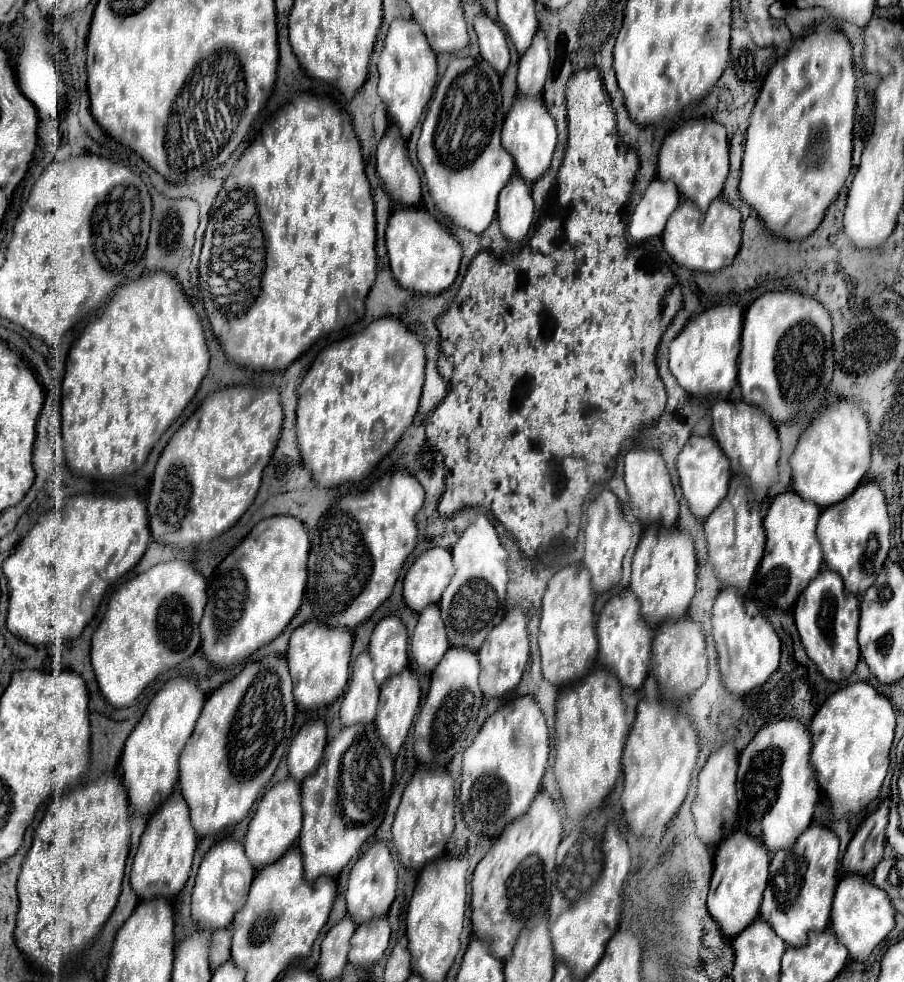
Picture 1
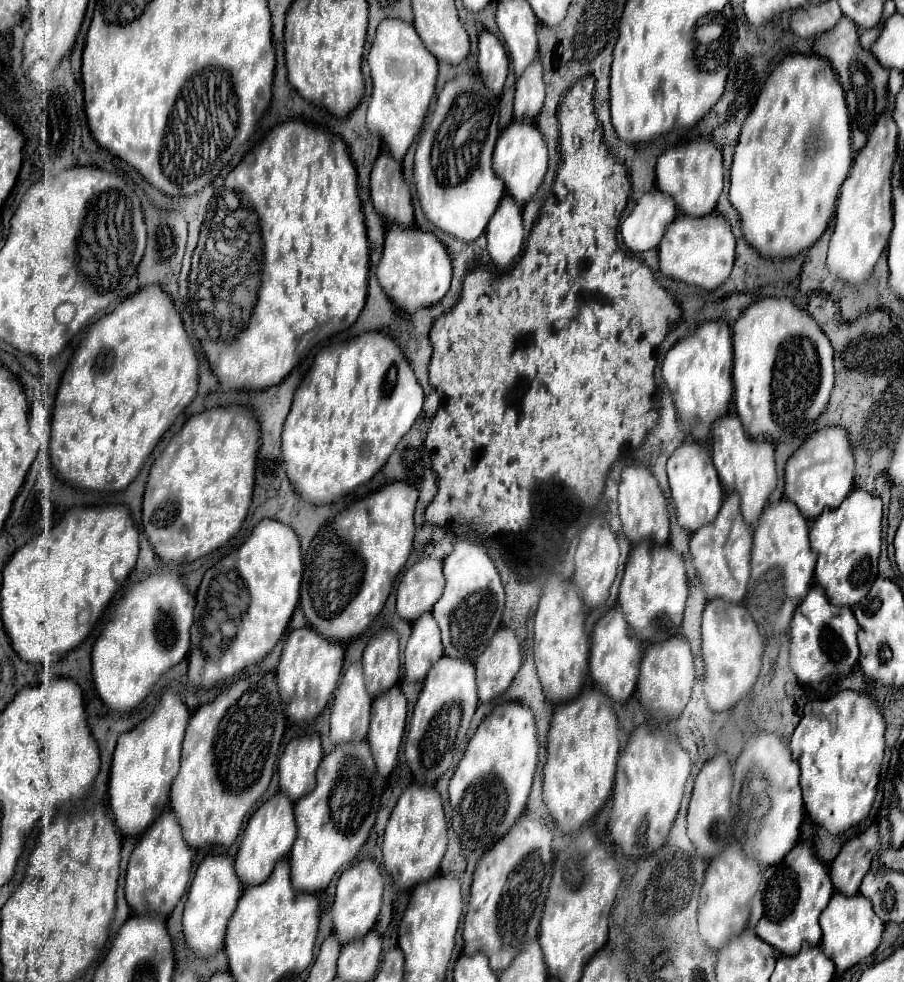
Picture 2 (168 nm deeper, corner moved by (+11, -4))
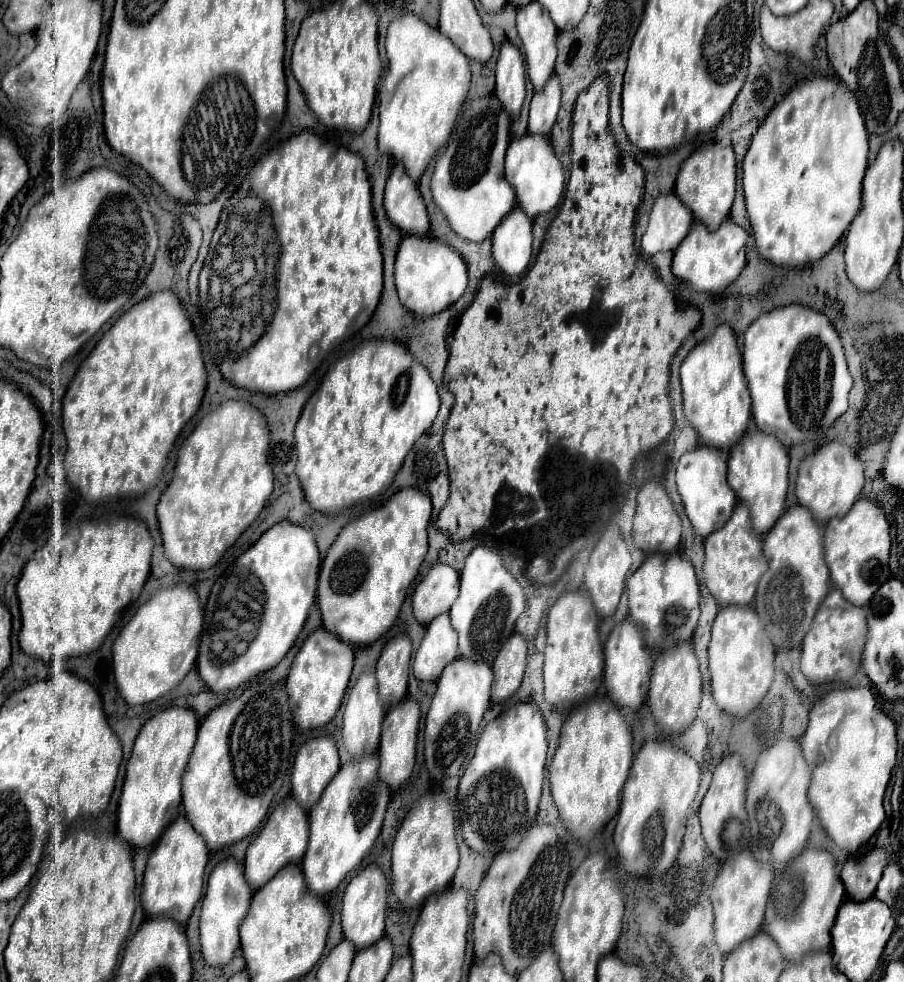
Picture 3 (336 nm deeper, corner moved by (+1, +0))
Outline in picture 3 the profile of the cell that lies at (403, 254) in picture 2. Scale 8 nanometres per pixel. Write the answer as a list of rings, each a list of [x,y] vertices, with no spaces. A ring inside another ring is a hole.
[[[408,234],[400,242],[400,250],[396,254],[396,272],[394,272],[396,290],[400,302],[414,314],[420,316],[434,316],[444,308],[452,306],[466,290],[468,274],[462,256],[446,242],[430,238],[430,236],[416,236]]]

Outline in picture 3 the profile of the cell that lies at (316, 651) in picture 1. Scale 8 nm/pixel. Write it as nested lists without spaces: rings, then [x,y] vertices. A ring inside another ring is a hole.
[[[318,628],[304,640],[286,678],[286,692],[290,698],[294,724],[300,730],[320,728],[334,718],[334,714],[342,704],[346,686],[350,680],[352,664],[354,664],[352,646],[346,642],[340,642],[340,638],[336,638],[334,634],[328,634],[328,630]]]

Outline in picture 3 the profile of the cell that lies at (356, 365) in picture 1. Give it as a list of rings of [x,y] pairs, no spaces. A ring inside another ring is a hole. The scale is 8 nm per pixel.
[[[364,340],[350,354],[334,362],[318,390],[306,402],[296,424],[296,476],[310,506],[324,514],[336,514],[362,498],[386,490],[400,470],[412,444],[432,426],[440,408],[438,390],[428,370],[398,342]]]

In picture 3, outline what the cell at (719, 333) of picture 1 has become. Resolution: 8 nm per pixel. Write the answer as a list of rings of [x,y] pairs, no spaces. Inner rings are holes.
[[[728,324],[718,326],[688,352],[680,366],[680,384],[684,394],[684,416],[694,426],[700,440],[704,440],[702,444],[730,450],[746,430],[750,418],[750,392],[742,372],[738,340]]]

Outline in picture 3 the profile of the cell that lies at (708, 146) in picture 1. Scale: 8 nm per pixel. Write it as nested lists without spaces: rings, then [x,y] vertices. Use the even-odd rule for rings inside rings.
[[[710,142],[704,146],[698,146],[680,166],[676,176],[674,194],[692,210],[694,218],[698,222],[704,222],[708,230],[716,230],[720,226],[722,218],[730,214],[730,206],[734,202],[736,192],[736,160],[730,146],[724,146],[720,142]]]

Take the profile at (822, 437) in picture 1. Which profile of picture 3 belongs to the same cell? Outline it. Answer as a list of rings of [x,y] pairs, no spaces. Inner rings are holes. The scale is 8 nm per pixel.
[[[832,440],[800,462],[796,476],[796,498],[804,508],[812,510],[816,522],[824,524],[832,516],[844,516],[860,498],[862,486],[864,486],[862,460],[848,444],[844,444],[842,440]]]

